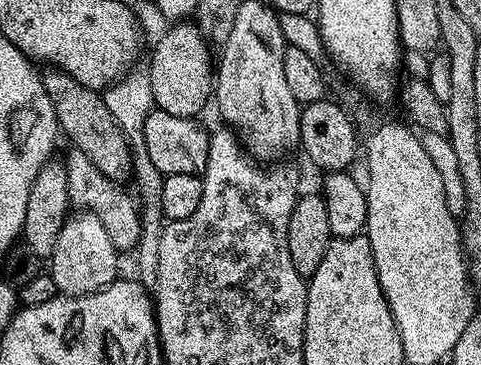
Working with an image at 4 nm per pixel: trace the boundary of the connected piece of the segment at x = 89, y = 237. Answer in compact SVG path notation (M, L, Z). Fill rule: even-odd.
M77 212L65 219L59 232L59 240L55 240L55 252L52 258L48 259L47 270L52 274L62 295L83 296L99 292L104 286L118 281L117 258L119 252L115 244L111 244L103 224L99 224L99 216Z

